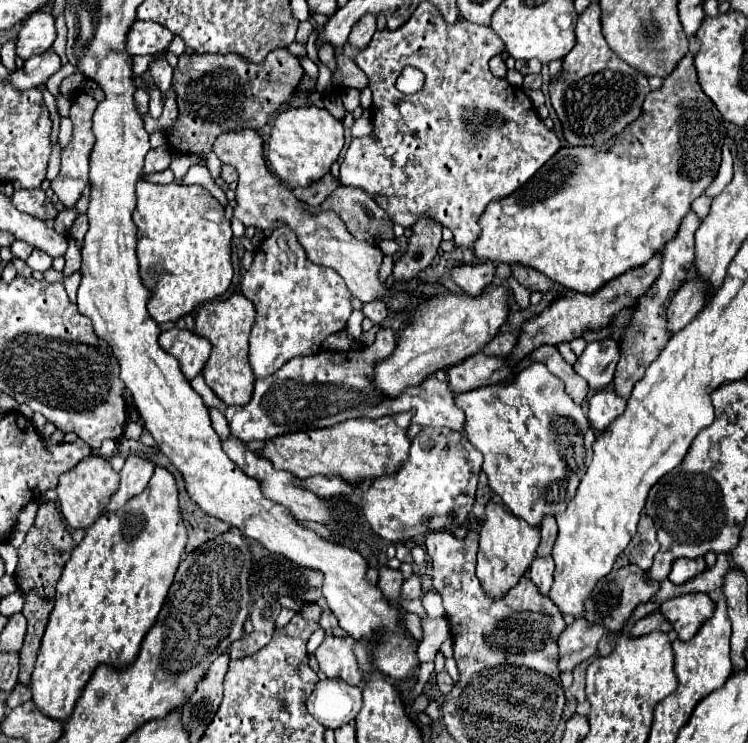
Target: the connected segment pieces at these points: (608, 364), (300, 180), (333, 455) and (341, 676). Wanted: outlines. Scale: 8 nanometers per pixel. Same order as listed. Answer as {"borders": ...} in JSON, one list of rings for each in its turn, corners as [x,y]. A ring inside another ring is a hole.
{"borders":[[[[612,338],[596,340],[586,346],[574,370],[588,382],[590,390],[606,388],[614,378],[614,368],[620,358],[620,344]]],[[[288,108],[276,118],[276,124],[272,128],[268,142],[268,162],[272,172],[290,188],[310,186],[326,172],[330,172],[330,166],[338,160],[342,146],[344,126],[326,108]]],[[[394,414],[378,420],[356,418],[332,428],[282,434],[266,440],[260,456],[270,460],[276,470],[288,470],[300,480],[316,474],[340,476],[352,484],[374,480],[380,474],[392,474],[392,470],[396,470],[396,466],[408,458],[410,440],[406,438],[406,430],[410,426],[410,418],[410,414]]],[[[326,634],[324,642],[314,652],[320,670],[334,680],[344,680],[352,686],[364,684],[364,674],[358,668],[354,656],[354,642],[352,638],[336,638],[334,634]]]]}

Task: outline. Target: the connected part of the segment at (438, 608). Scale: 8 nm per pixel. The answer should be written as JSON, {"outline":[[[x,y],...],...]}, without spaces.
{"outline":[[[430,588],[424,592],[422,596],[422,606],[426,610],[426,614],[430,618],[442,618],[444,616],[444,608],[442,608],[442,596],[438,594],[438,590]]]}

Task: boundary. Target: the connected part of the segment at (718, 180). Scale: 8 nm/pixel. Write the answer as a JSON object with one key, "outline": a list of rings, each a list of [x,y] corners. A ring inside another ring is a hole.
{"outline":[[[728,146],[722,148],[722,162],[720,162],[720,168],[718,168],[718,174],[716,178],[712,180],[712,184],[706,188],[706,194],[710,198],[714,198],[716,194],[720,194],[720,190],[724,190],[724,186],[732,180],[732,156],[730,156],[730,150]]]}

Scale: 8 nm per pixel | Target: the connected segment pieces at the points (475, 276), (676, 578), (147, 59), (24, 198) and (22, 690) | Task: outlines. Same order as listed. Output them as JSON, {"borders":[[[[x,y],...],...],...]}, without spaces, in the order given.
{"borders":[[[[486,262],[484,266],[456,266],[452,268],[452,280],[464,288],[466,294],[482,294],[494,280],[494,266]]],[[[676,558],[672,562],[672,570],[668,574],[668,580],[672,584],[684,584],[686,580],[702,574],[704,570],[706,570],[704,558],[694,558],[694,560],[690,560],[690,558]]],[[[160,54],[153,55],[138,55],[133,56],[132,58],[132,70],[135,75],[141,76],[148,68],[148,64],[154,60],[154,58],[158,58]]],[[[34,188],[34,190],[14,190],[12,194],[12,204],[24,212],[24,214],[30,214],[34,218],[40,218],[44,222],[48,220],[54,220],[58,210],[54,208],[54,202],[44,194],[42,188]]],[[[16,684],[16,688],[12,690],[12,694],[8,694],[8,700],[6,700],[6,708],[16,708],[18,704],[24,704],[32,698],[32,692],[28,690],[28,686],[20,686]]]]}

